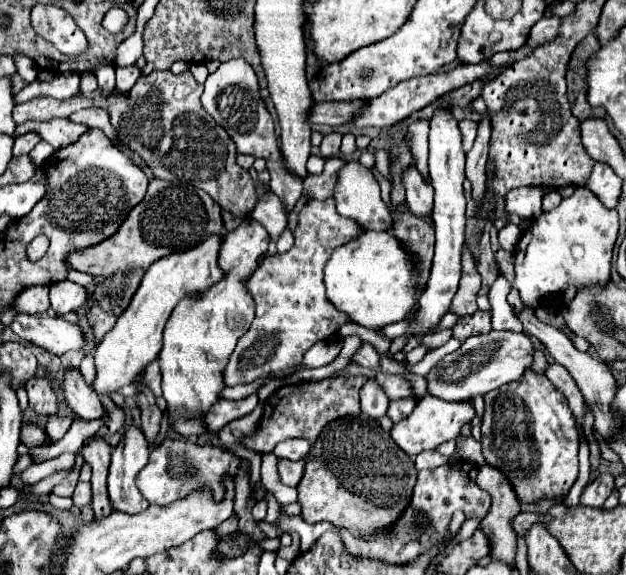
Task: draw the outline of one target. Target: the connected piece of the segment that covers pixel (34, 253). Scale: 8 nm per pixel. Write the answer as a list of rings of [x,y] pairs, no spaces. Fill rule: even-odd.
[[[38,237],[38,239],[34,239],[34,241],[28,245],[28,257],[30,257],[32,261],[36,261],[36,259],[40,259],[40,257],[46,253],[46,249],[48,249],[48,243],[40,243],[40,237]]]

